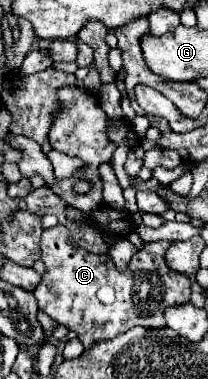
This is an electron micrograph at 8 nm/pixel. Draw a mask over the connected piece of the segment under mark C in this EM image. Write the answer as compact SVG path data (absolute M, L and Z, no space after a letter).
M63 224L47 228L41 238L41 260L47 266L35 298L39 308L57 324L77 332L85 348L99 340L111 340L125 334L133 326L163 328L163 312L167 306L187 304L191 294L191 278L171 270L163 254L171 242L151 242L139 250L125 270L117 270L109 254L91 254L71 240Z

